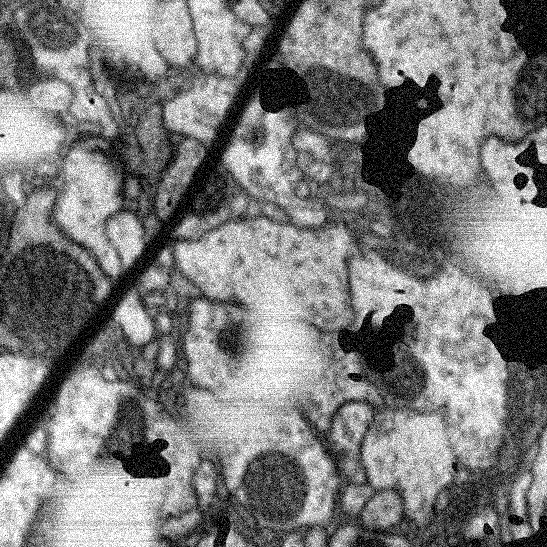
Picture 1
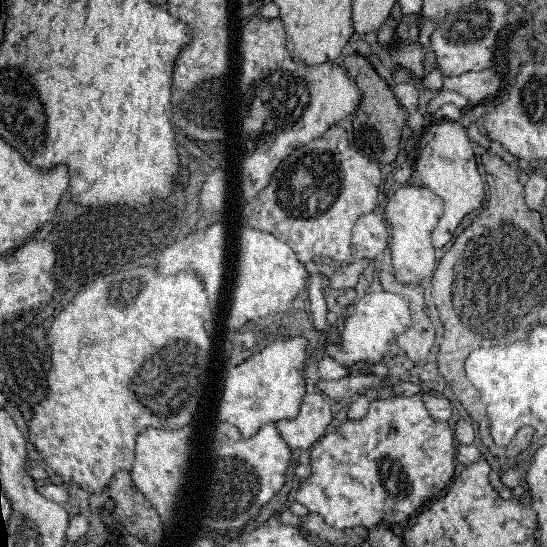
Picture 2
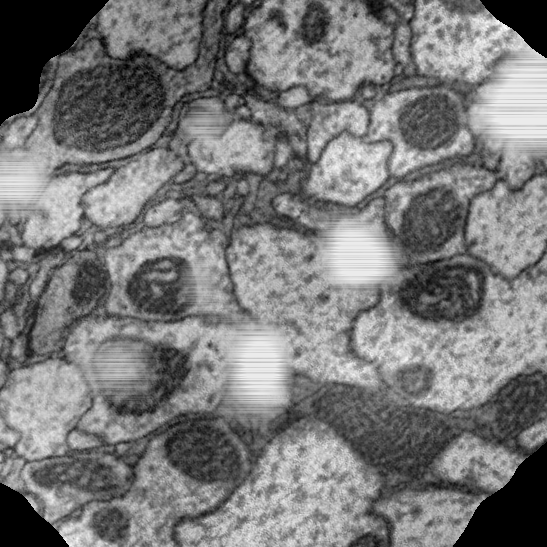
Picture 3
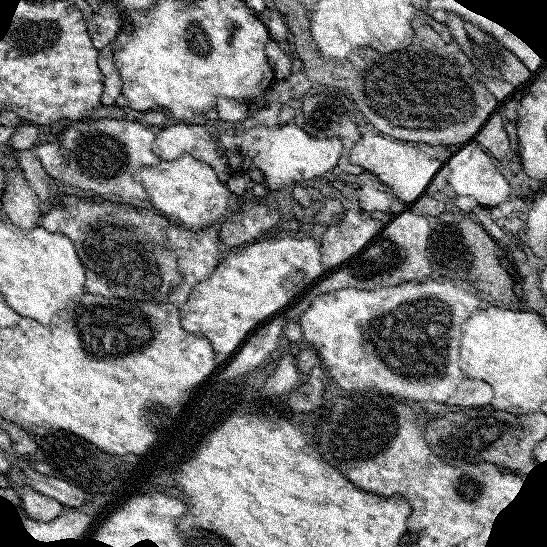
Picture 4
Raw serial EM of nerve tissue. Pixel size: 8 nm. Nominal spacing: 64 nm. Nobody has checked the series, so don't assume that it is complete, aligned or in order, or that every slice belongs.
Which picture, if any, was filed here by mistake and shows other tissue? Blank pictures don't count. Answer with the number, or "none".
none

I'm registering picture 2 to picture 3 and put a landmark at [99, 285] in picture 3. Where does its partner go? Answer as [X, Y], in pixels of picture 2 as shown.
[358, 141]

